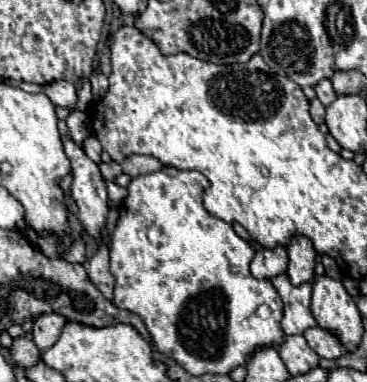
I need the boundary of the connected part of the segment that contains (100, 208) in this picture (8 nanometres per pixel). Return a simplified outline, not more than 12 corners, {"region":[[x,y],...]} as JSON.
{"region":[[58,121],[72,163],[70,193],[78,219],[98,239],[108,213],[98,165]]}

